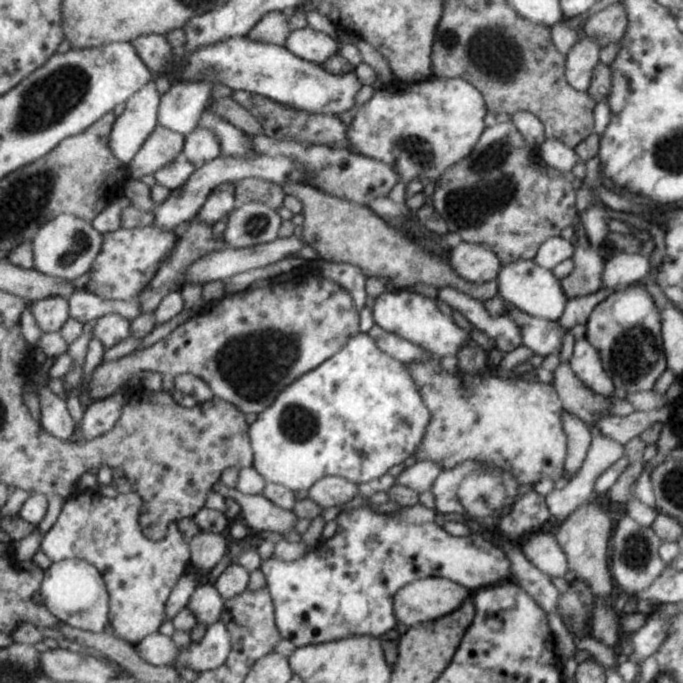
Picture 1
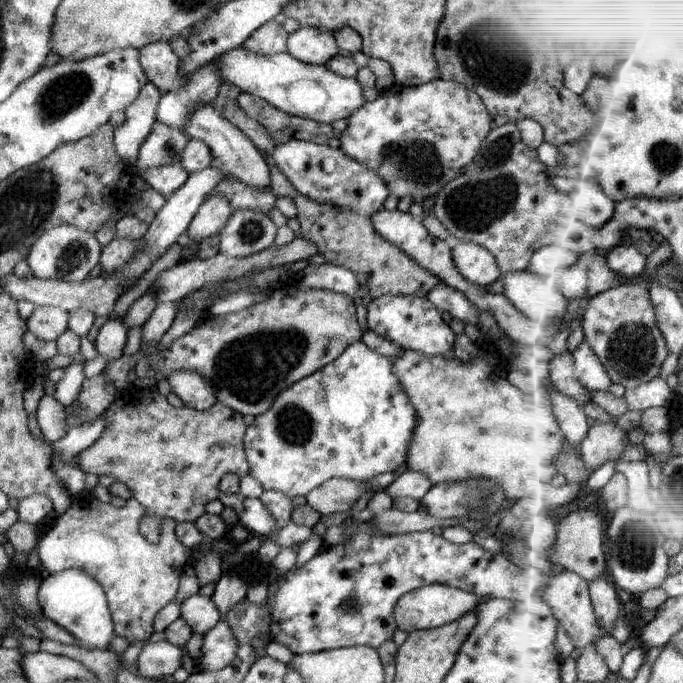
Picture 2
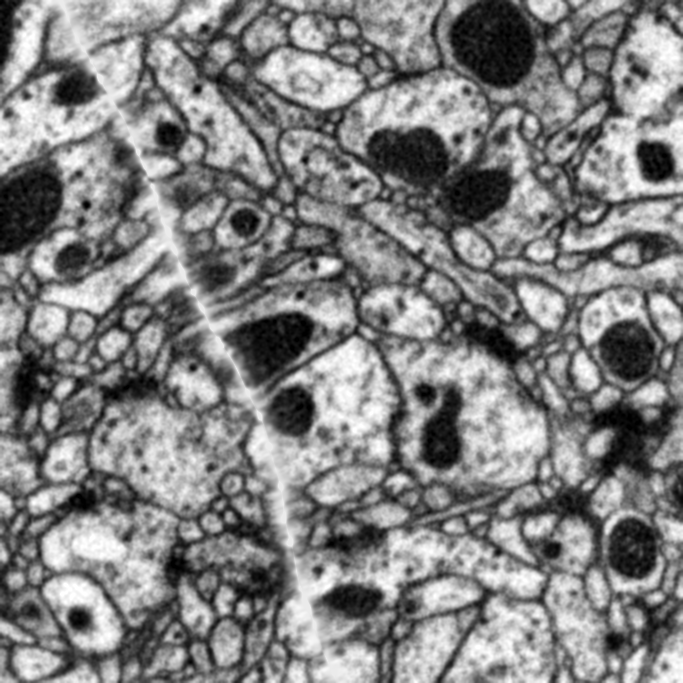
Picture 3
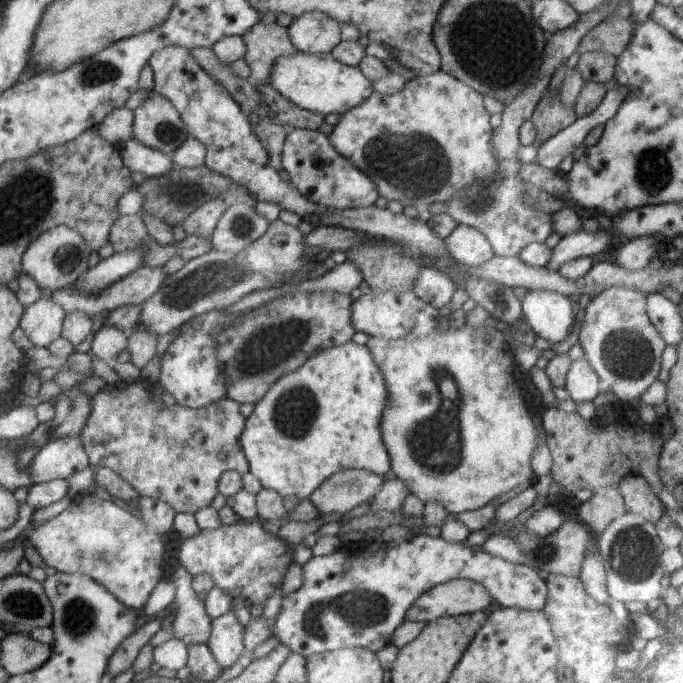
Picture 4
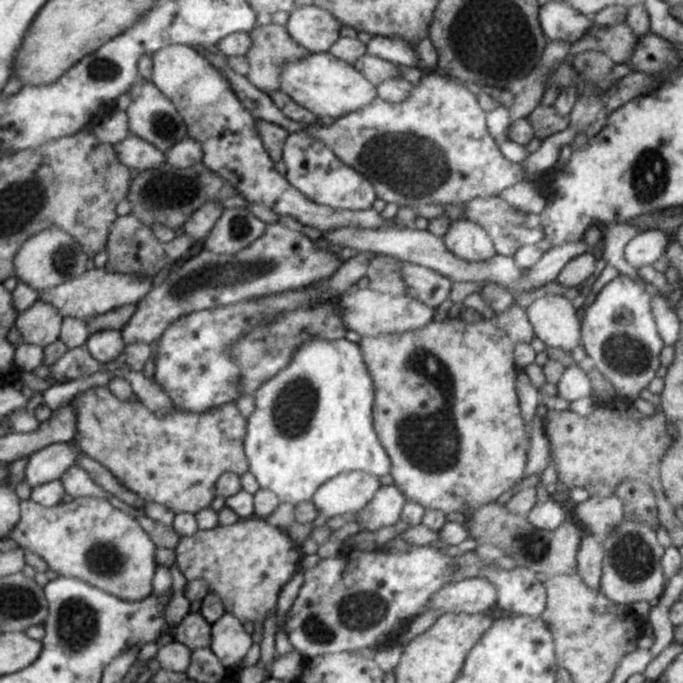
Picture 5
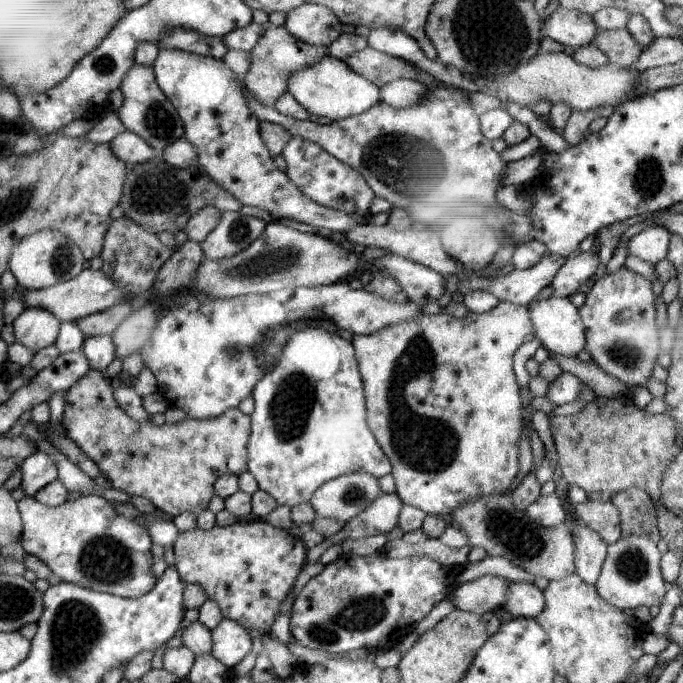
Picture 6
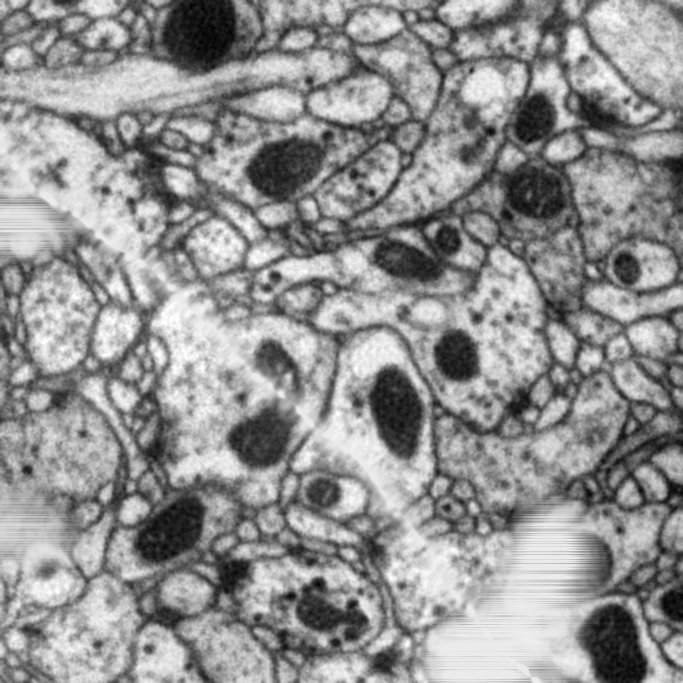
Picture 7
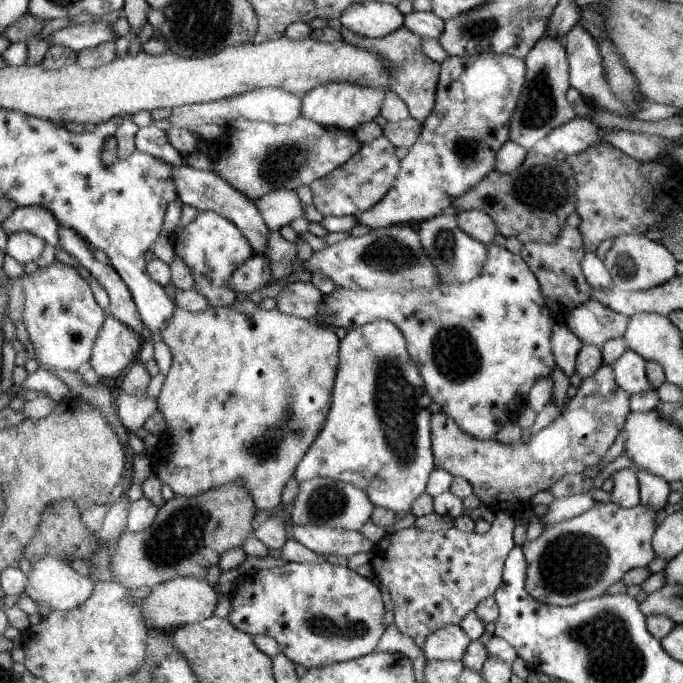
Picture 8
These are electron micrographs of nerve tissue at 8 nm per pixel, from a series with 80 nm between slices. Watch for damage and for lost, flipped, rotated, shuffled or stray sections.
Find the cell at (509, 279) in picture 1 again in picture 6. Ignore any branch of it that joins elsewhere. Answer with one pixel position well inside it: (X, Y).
(558, 326)

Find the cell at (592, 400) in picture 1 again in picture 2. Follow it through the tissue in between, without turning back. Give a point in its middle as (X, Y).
(561, 366)

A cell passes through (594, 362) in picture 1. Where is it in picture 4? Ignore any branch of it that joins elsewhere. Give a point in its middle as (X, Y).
(582, 384)

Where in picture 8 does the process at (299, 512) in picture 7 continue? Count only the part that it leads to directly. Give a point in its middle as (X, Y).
(347, 543)

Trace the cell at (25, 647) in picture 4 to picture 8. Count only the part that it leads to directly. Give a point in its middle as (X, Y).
(680, 644)

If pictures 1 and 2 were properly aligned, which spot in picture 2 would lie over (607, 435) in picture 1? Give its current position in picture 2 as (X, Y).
(608, 430)

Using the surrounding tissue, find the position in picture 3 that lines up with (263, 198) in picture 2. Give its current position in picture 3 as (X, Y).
(262, 189)

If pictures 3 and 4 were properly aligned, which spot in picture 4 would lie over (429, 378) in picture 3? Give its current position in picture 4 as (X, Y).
(431, 382)

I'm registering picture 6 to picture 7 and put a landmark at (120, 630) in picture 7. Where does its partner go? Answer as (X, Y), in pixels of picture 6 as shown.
(559, 634)

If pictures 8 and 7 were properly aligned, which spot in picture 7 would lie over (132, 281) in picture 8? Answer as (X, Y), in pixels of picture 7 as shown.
(130, 276)

